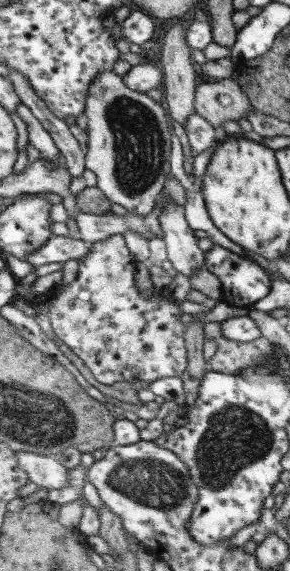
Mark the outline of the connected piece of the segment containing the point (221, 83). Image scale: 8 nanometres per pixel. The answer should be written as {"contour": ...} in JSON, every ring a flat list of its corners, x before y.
{"contour":[[233,76,201,83,196,94,196,112,215,126,219,138,224,136,225,122,247,119,251,112,255,112,249,96]]}

